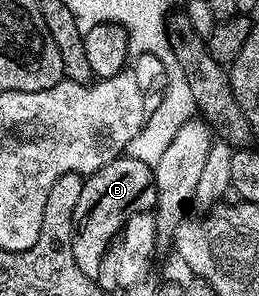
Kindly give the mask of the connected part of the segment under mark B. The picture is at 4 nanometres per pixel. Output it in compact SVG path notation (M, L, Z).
M122 156L111 160L111 164L103 164L103 168L88 175L87 182L88 193L93 193L93 198L83 196L79 204L75 204L73 251L75 264L79 264L83 276L96 280L105 254L124 231L125 221L132 214L143 214L154 209L156 176L154 167L148 166L143 160Z

